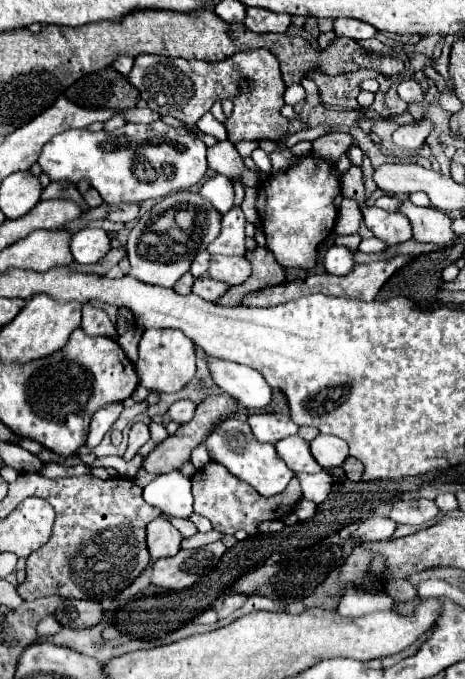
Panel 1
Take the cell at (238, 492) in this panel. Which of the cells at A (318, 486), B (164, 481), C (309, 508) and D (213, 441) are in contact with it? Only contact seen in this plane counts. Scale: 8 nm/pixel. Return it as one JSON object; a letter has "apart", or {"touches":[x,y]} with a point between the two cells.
{"A":{"touches":[300,485]},"B":{"touches":[192,494]},"C":{"touches":[296,503]},"D":{"touches":[249,483]}}

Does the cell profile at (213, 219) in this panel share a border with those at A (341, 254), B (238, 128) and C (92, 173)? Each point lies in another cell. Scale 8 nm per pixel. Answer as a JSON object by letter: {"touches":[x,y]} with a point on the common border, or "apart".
{"A":"apart","B":"apart","C":{"touches":[169,193]}}

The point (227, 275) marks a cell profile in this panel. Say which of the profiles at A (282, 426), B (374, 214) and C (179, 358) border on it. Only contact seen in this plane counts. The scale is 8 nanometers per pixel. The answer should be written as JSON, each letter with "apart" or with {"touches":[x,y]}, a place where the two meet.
{"A":"apart","B":"apart","C":"apart"}

